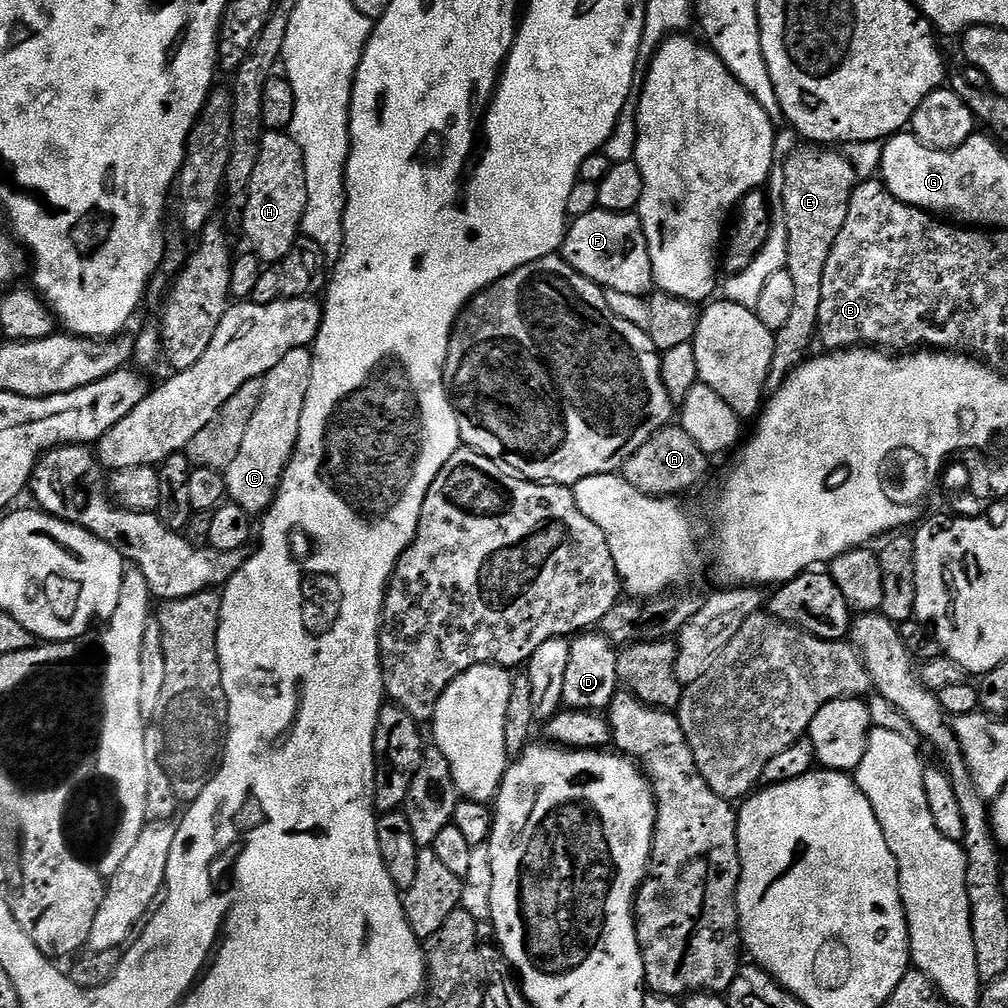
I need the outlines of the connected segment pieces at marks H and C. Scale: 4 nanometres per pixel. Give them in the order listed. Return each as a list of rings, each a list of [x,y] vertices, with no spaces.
[[[265,131],[258,150],[258,166],[254,166],[254,178],[250,178],[242,221],[247,247],[265,265],[279,265],[301,235],[305,210],[306,170],[298,142],[287,131]]]
[[[308,348],[290,350],[290,354],[285,354],[274,370],[262,378],[262,402],[258,402],[258,410],[246,429],[242,447],[234,457],[234,462],[230,462],[223,473],[227,499],[242,506],[242,510],[253,514],[267,513],[278,494],[284,471],[296,449],[298,430],[302,426],[302,406],[310,390],[312,357],[313,353]]]

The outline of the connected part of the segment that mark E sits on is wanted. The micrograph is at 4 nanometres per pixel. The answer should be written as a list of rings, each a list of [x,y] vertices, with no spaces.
[[[796,146],[783,157],[784,195],[782,216],[788,227],[788,267],[794,278],[794,307],[782,330],[774,333],[772,361],[768,371],[771,383],[779,386],[799,364],[809,359],[812,340],[818,336],[818,306],[822,306],[822,274],[826,274],[826,258],[838,242],[846,210],[858,177],[843,151],[828,146]]]

